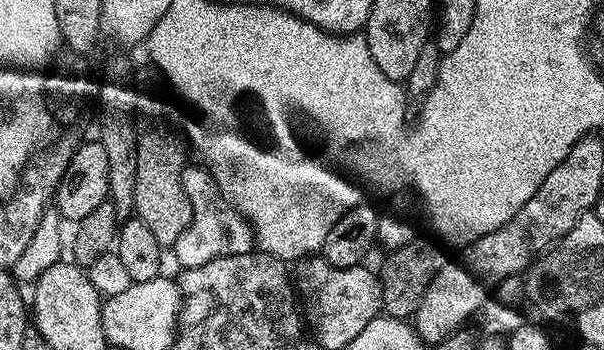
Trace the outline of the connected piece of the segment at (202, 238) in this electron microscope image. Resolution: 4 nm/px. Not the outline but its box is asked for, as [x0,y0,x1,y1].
[171,163,255,269]

